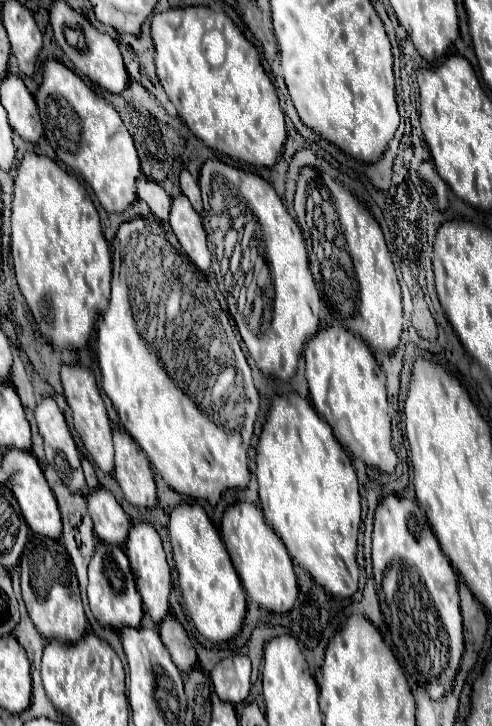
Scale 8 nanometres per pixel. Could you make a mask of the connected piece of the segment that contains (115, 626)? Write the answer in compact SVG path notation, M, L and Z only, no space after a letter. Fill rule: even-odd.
M100 542L92 560L90 560L90 566L88 566L88 604L90 604L90 610L96 618L96 622L104 628L112 628L116 632L120 632L122 628L138 628L140 626L140 620L142 620L142 598L136 590L136 584L134 584L134 576L132 576L132 570L130 570L130 564L128 564L128 556L124 554L122 548L118 546L110 546L110 544L104 544ZM106 556L112 556L114 558L114 564L122 570L122 588L114 588L112 582L104 576L104 570L102 570L102 562Z

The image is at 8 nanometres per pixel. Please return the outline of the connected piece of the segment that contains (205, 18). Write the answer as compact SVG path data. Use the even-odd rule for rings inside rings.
M188 6L188 8L172 8L160 12L152 20L152 38L156 46L156 72L162 88L166 90L168 98L176 106L180 118L186 126L194 132L198 140L202 140L212 150L222 150L222 154L242 160L252 166L266 166L272 168L280 156L280 150L286 140L286 126L284 114L278 104L276 90L262 70L260 54L256 48L244 38L244 34L236 28L236 24L222 14L222 34L226 38L226 60L222 66L210 66L202 52L202 36L216 26L216 14L204 6Z

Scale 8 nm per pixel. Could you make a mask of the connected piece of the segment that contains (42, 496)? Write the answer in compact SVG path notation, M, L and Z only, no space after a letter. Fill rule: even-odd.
M8 450L4 454L4 470L10 476L10 488L20 504L22 516L26 524L30 526L32 532L48 536L48 538L58 538L62 534L62 522L60 522L60 510L56 504L56 498L52 496L52 490L48 488L48 482L36 462L36 458L30 452L20 452L20 450Z

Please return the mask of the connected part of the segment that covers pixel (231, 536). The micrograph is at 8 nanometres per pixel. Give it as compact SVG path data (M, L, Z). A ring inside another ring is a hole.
M236 502L226 508L222 516L222 540L232 558L232 564L242 580L242 586L252 602L260 608L276 614L290 612L298 598L298 584L294 574L294 564L282 544L282 540L264 524L264 516L260 516L260 508L250 502Z

